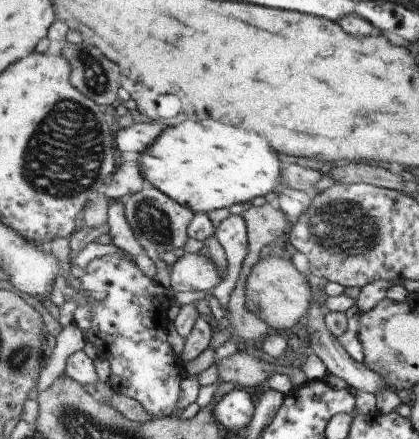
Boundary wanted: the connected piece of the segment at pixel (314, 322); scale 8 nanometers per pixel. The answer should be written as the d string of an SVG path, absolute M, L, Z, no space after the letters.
M310 282L310 287L312 289L313 302L312 306L309 307L308 315L303 321L303 329L307 331L308 336L310 337L309 345L311 346L311 351L323 362L323 365L326 368L326 371L334 377L345 381L345 384L351 389L355 389L357 392L363 391L370 393L375 397L375 395L384 388L387 389L388 385L382 380L382 378L375 374L373 371L364 367L362 363L353 362L347 355L346 352L338 345L337 339L327 331L323 323L323 317L325 311L319 309L317 305L318 289L315 285L315 282Z

